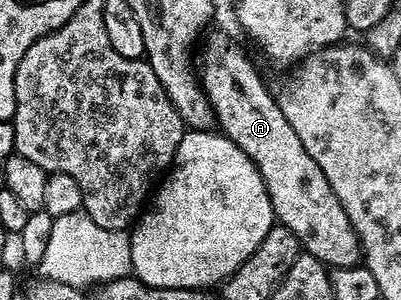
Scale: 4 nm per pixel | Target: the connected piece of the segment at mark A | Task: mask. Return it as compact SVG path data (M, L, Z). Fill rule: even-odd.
M209 33L201 38L202 58L196 61L202 90L214 112L217 128L260 171L277 224L288 227L299 246L331 270L359 264L363 255L356 231L344 207L340 207L336 191L324 179L320 163L304 151L296 131L292 131L292 123L284 119L277 96L269 91L249 57L228 34Z

